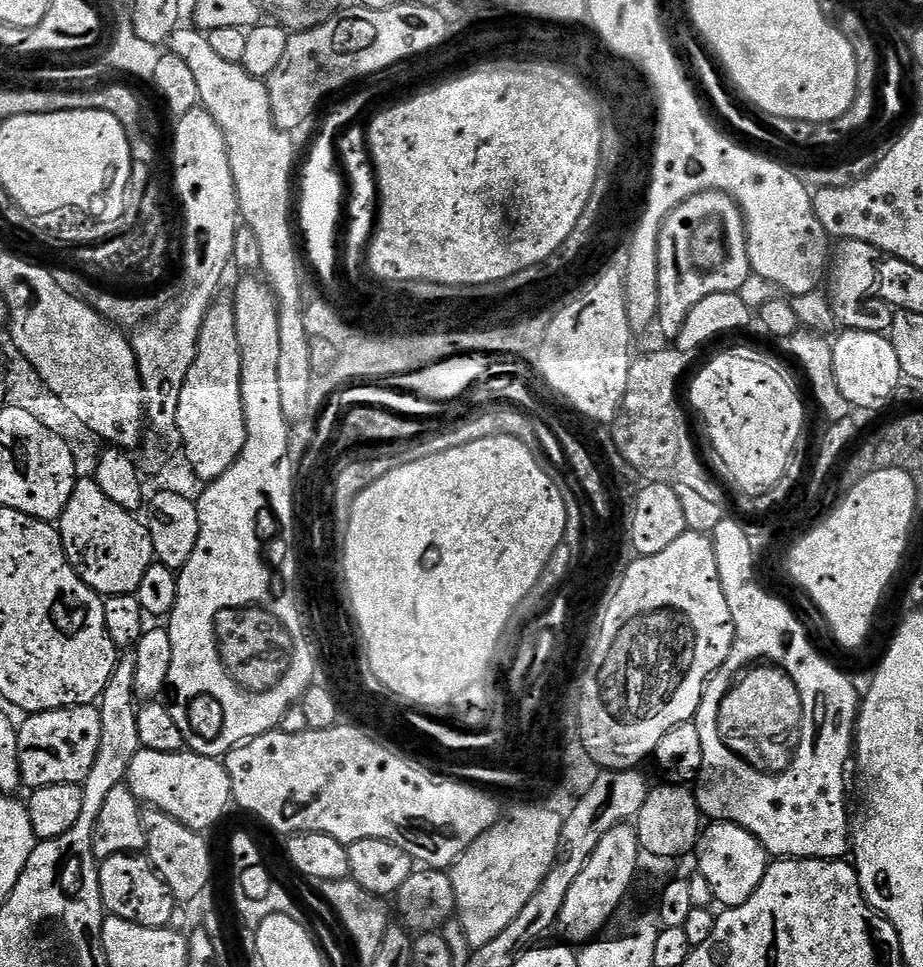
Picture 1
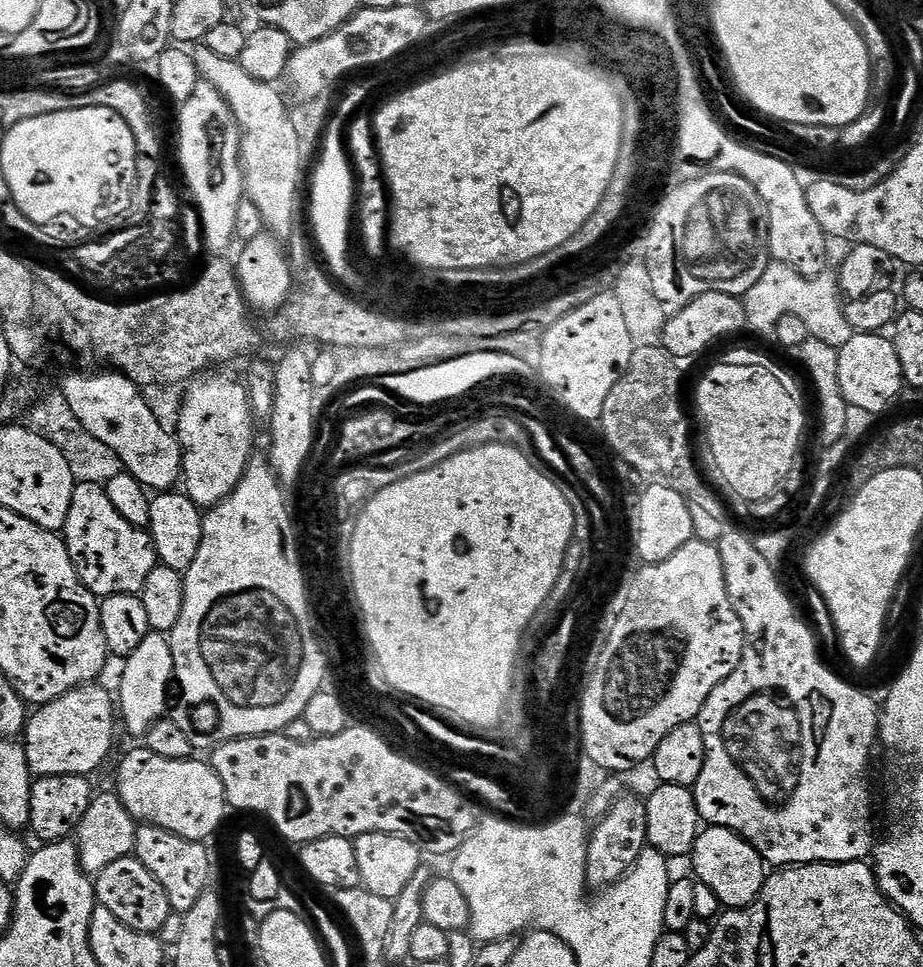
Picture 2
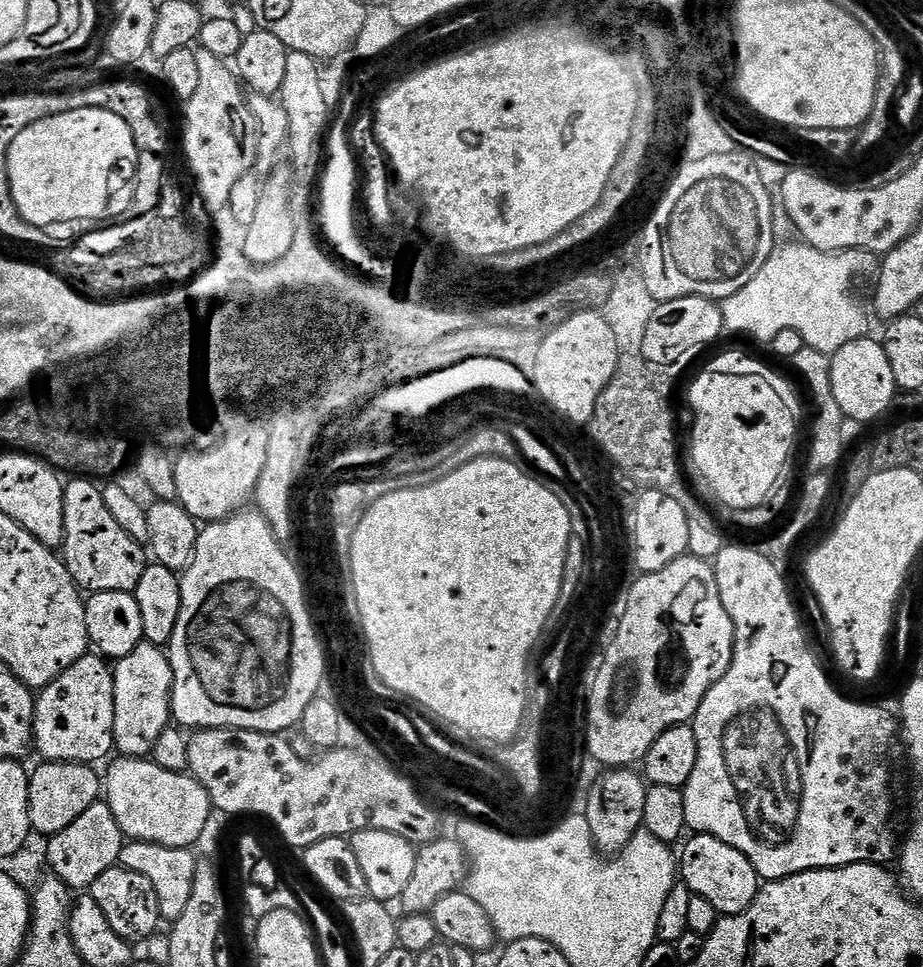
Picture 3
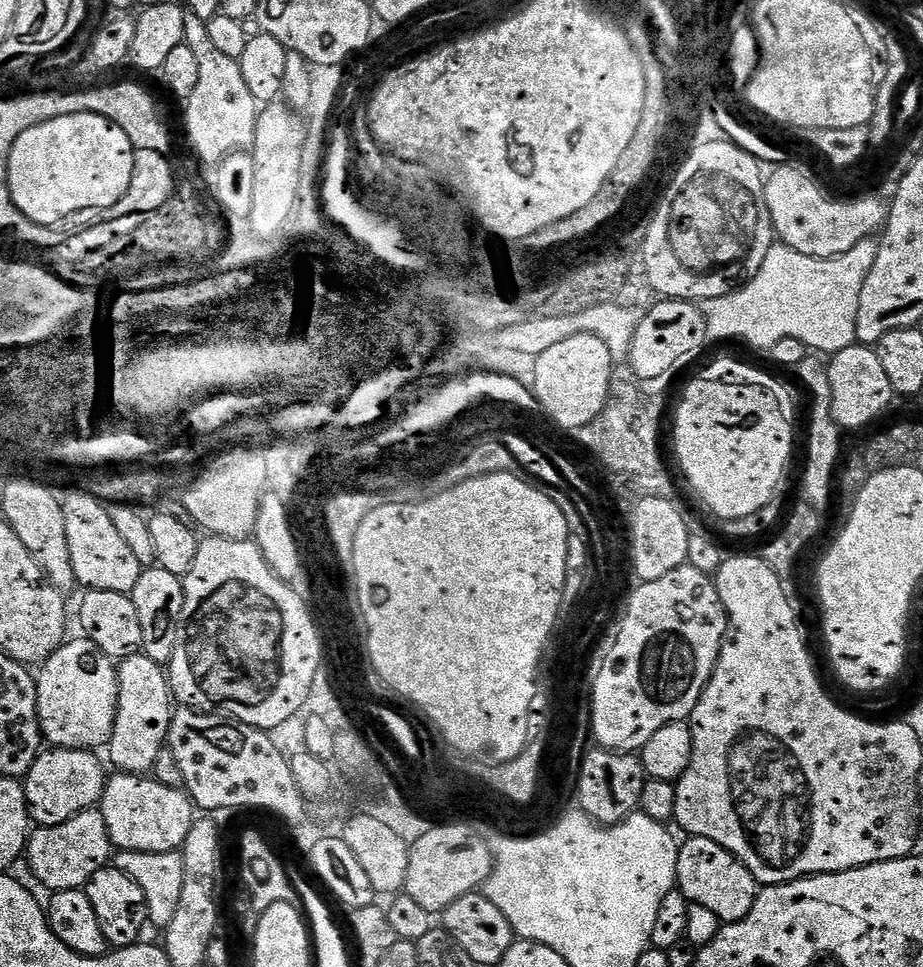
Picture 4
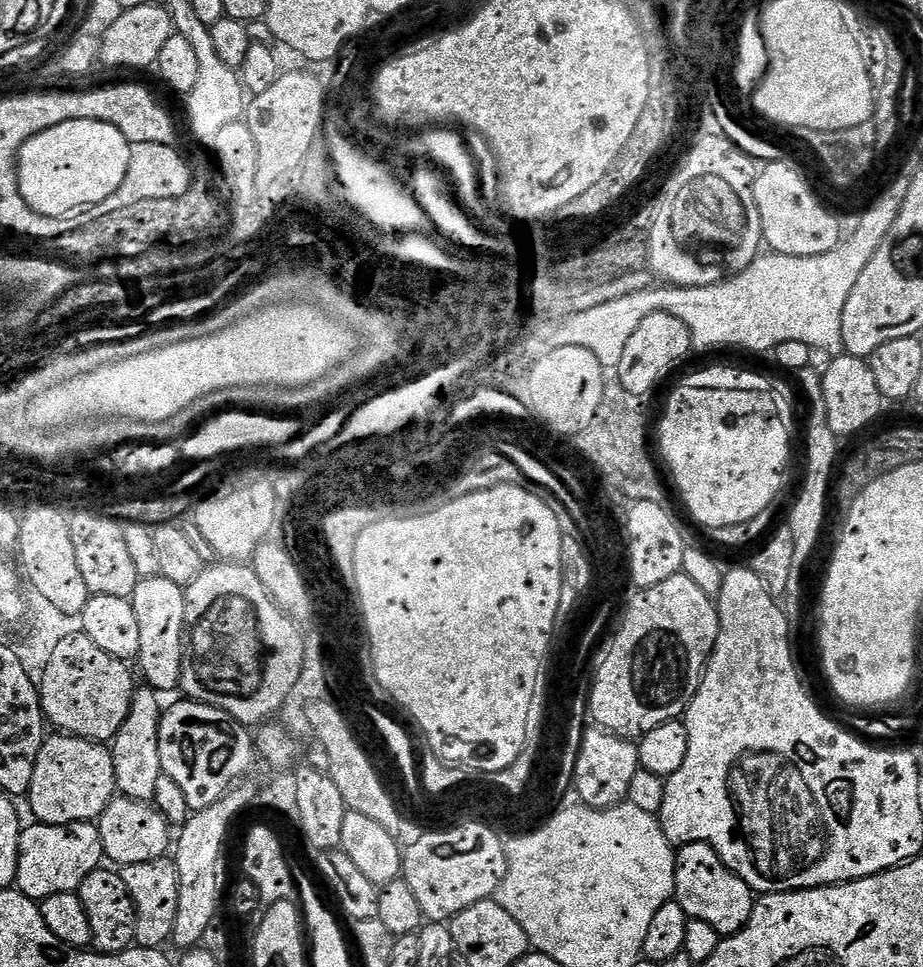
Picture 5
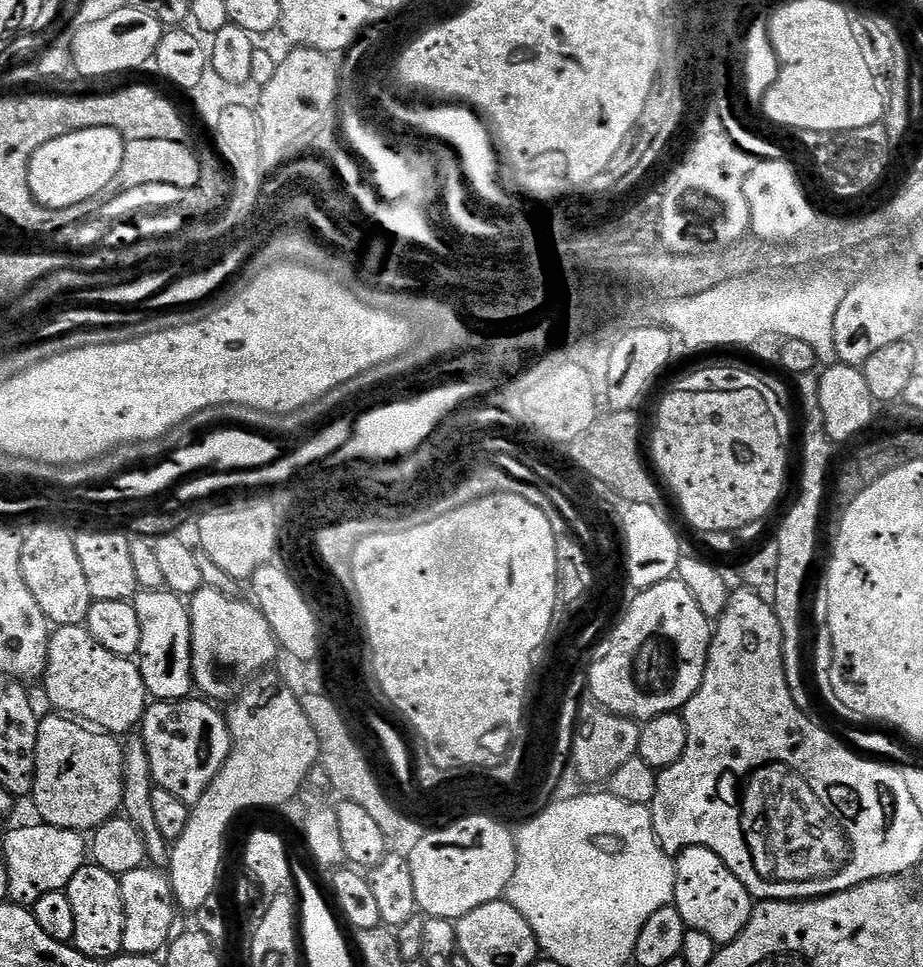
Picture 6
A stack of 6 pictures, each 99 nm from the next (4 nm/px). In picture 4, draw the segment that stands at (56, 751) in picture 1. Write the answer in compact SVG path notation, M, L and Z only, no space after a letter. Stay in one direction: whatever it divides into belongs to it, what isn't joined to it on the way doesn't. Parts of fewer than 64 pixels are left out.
M65 639L56 653L39 665L36 693L40 731L51 747L100 750L107 745L116 721L118 668L94 642Z

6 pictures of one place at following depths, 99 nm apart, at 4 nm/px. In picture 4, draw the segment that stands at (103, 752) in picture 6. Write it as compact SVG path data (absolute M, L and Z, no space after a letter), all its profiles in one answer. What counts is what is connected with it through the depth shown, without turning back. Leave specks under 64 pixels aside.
M49 747L41 751L40 757L22 780L28 799L28 815L39 827L58 826L79 812L99 805L106 783L106 771L96 756L99 755L95 751L82 748Z

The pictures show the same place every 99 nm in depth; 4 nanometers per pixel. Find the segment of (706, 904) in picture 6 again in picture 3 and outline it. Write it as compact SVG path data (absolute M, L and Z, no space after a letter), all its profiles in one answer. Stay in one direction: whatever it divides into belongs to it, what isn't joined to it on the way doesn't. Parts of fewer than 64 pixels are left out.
M696 834L691 838L693 840L678 852L679 879L692 895L706 898L721 917L745 912L762 887L760 876L754 866L750 866L750 858L746 858L742 850L734 850L734 846L726 846L726 842L713 836Z

